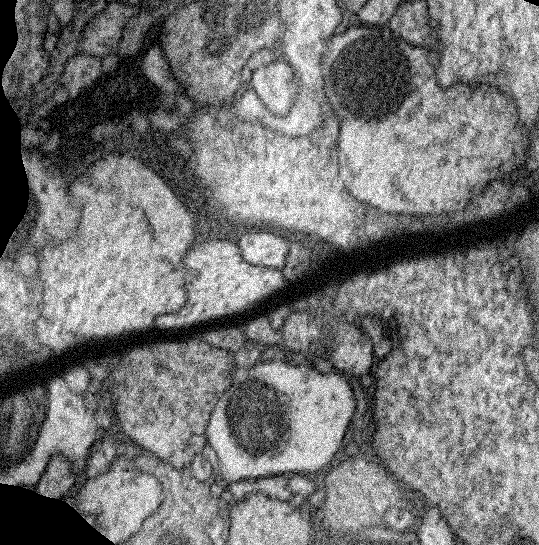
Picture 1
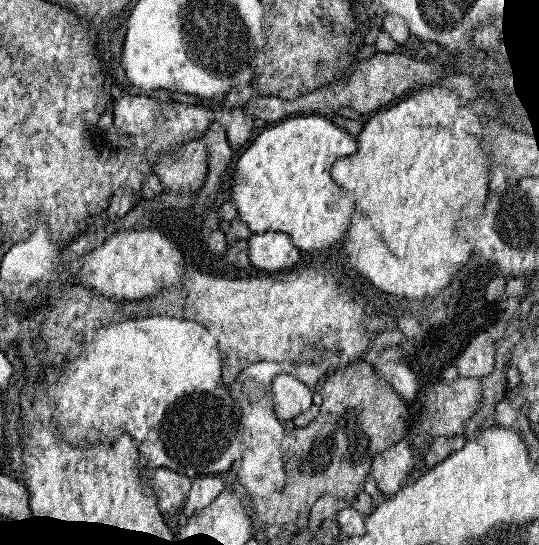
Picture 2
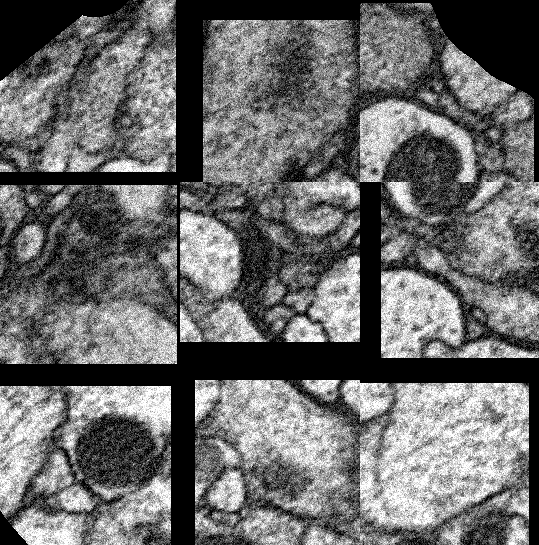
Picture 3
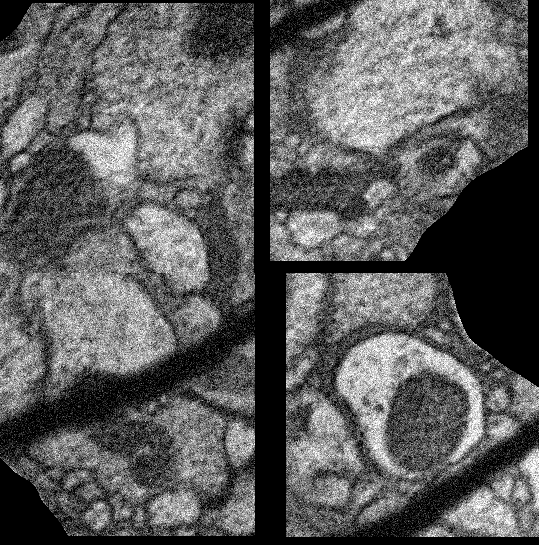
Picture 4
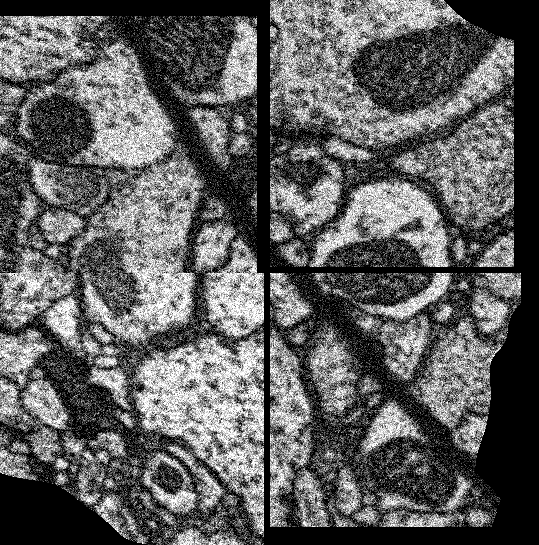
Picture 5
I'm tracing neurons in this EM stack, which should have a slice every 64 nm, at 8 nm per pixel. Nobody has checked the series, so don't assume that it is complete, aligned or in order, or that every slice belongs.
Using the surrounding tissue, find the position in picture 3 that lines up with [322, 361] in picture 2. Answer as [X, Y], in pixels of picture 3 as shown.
[275, 489]

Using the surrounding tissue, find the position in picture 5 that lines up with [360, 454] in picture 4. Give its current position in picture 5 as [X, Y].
[315, 234]

